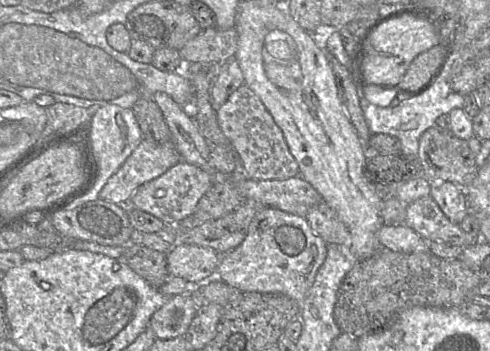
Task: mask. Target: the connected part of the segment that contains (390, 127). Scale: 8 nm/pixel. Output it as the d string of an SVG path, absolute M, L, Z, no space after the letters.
M452 58L447 62L443 73L425 92L417 96L410 96L397 107L382 107L371 103L363 94L363 86L360 82L357 88L360 90L360 105L371 134L384 133L397 137L401 142L401 152L407 156L418 157L419 138L428 128L435 125L436 119L442 114L448 114L455 108L463 108L465 97L451 90L450 69Z

